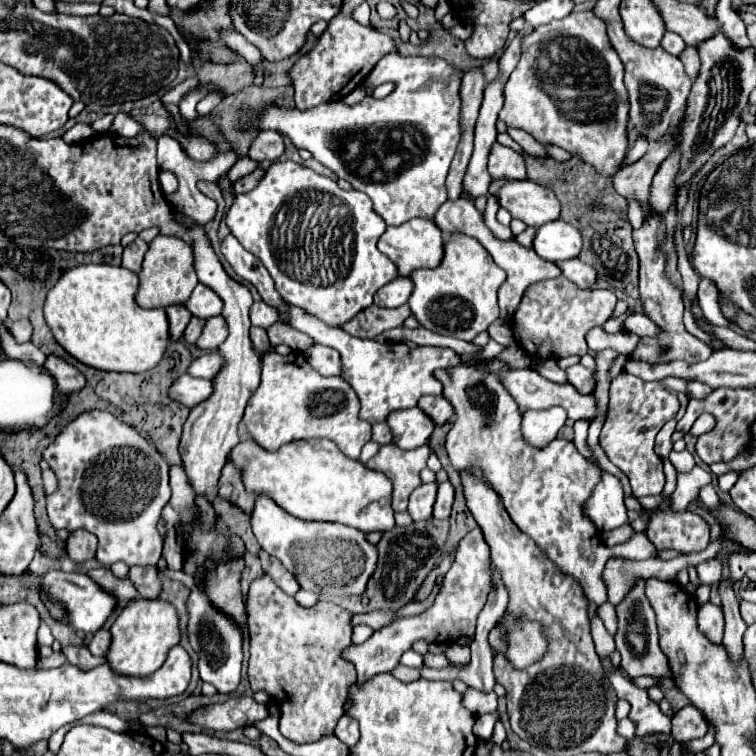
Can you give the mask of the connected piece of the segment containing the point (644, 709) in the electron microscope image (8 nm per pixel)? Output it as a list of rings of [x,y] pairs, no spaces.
[[[612,671],[608,679],[610,679],[612,687],[616,689],[618,699],[626,699],[632,705],[628,719],[636,725],[636,737],[638,739],[642,739],[644,735],[650,735],[650,733],[660,735],[660,733],[671,732],[671,718],[666,717],[660,711],[658,703],[654,703],[644,689],[638,689],[636,685],[632,685],[628,681],[628,677],[620,675],[618,671]]]

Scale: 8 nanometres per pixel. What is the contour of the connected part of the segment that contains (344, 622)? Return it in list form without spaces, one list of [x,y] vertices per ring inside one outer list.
[[[264,573],[248,589],[248,629],[250,687],[252,691],[272,691],[282,713],[280,733],[296,743],[332,735],[348,689],[356,683],[354,665],[342,657],[344,649],[352,645],[352,613],[326,601],[306,609]]]

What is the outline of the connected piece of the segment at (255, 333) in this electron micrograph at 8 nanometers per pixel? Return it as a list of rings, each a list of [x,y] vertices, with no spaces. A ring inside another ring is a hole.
[[[252,327],[250,329],[250,341],[252,341],[252,345],[254,345],[256,351],[266,351],[270,347],[266,329],[260,329],[260,327]]]

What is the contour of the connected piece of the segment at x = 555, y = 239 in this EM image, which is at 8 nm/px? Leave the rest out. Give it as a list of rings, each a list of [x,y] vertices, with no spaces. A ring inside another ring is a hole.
[[[562,219],[542,225],[534,239],[534,251],[542,259],[554,263],[578,257],[580,249],[582,249],[580,231]]]

